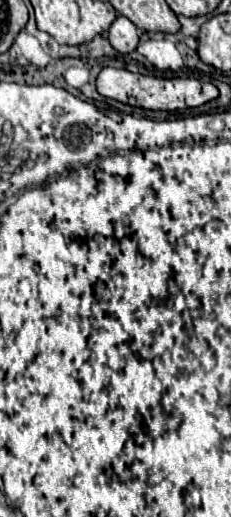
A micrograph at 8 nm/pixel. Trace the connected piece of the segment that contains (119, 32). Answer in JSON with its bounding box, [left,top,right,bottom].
[108,16,138,54]

